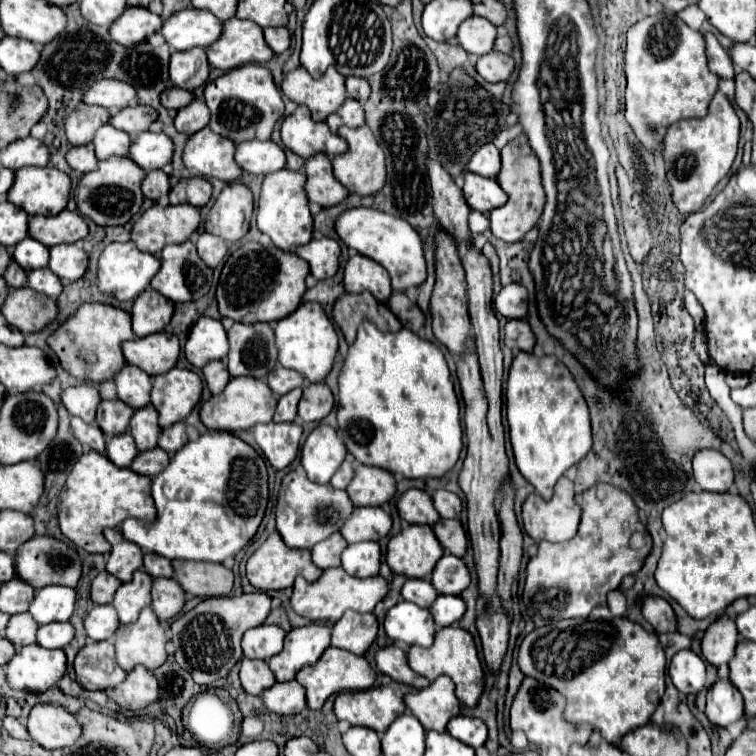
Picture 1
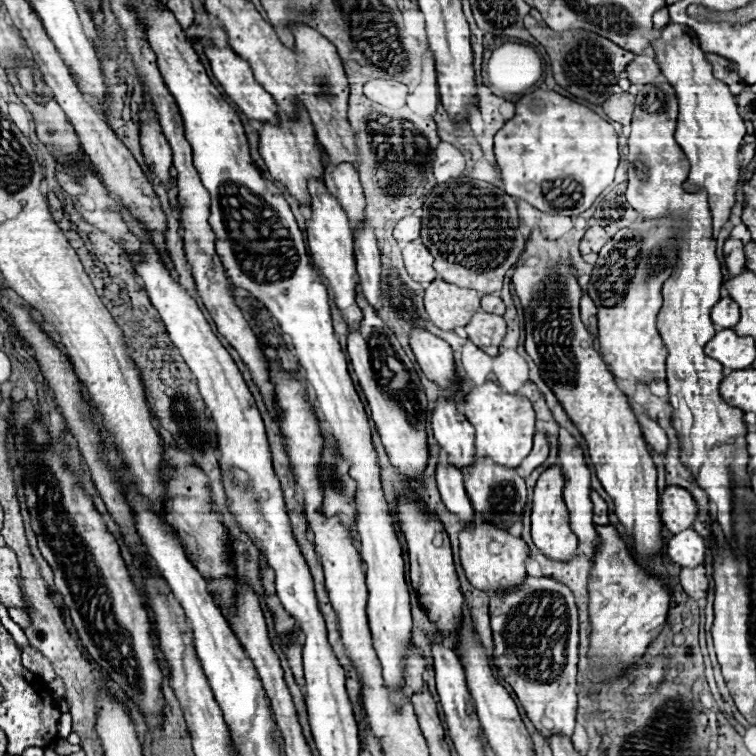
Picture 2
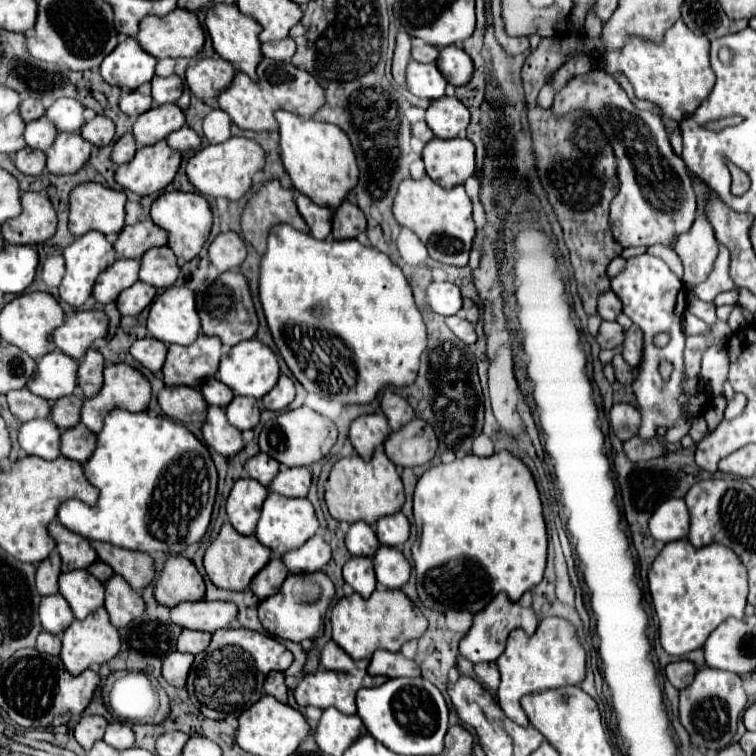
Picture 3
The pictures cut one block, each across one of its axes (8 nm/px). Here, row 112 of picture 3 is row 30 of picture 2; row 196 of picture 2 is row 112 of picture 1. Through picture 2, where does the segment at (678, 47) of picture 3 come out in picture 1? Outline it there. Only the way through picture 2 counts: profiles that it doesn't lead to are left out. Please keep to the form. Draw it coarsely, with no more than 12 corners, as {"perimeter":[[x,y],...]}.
{"perimeter":[[718,90],[704,118],[664,136],[680,214],[698,212],[728,174],[740,120]]}

